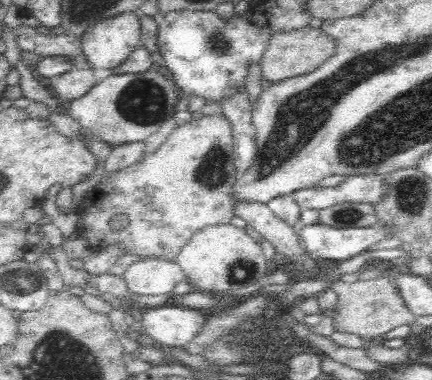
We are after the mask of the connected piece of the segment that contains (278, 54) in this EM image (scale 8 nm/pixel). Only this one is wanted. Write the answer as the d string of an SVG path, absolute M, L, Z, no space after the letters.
M307 26L286 33L275 33L269 41L266 53L261 59L262 79L271 82L285 81L289 77L297 77L311 73L323 65L335 53L336 42L326 35L321 28Z

